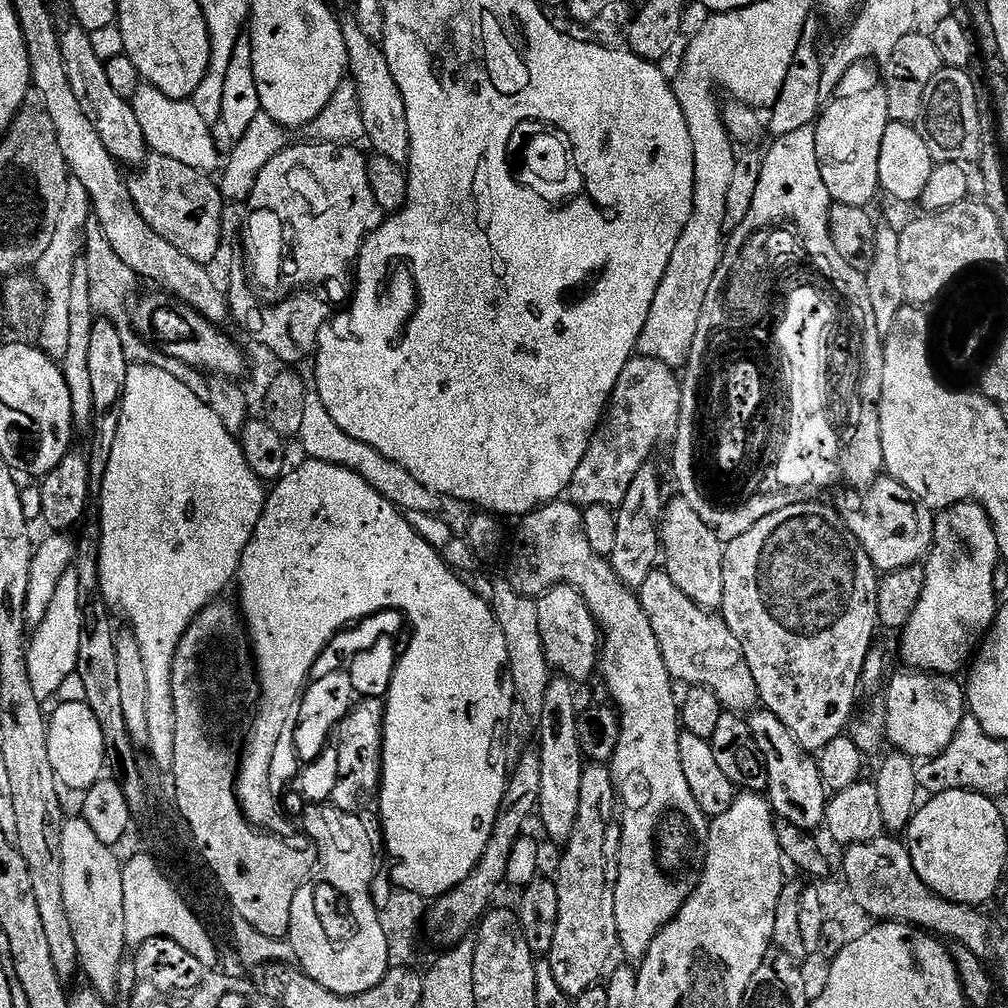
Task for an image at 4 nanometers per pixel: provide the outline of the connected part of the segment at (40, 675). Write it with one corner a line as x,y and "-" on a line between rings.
70,570
62,574
58,590
54,590
54,602
50,602
50,614
42,618
40,627
35,629
33,638
28,644
28,673
30,686
41,702
48,699
67,682
73,679
78,662
78,645
82,642
82,606
78,590
78,574

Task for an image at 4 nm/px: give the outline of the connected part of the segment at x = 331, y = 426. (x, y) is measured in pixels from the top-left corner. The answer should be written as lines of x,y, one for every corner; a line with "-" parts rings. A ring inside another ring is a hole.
310,392
306,398
298,443
301,444
306,452
304,454
309,459
328,462
330,465
340,465
351,472
358,473
364,481
374,486
390,503
404,512
422,511
436,514
441,511
439,509
442,504
441,497
431,492
426,486
422,486
422,482
418,482
418,478
414,478
414,474
410,474
402,466
390,462
390,458
378,454
373,447
366,446
365,443
358,442
345,434
330,418
329,412
322,404
321,396
315,392

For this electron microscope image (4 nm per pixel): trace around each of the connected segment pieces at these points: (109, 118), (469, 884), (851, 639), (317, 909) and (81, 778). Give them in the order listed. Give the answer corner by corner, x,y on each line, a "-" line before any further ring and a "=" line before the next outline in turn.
69,22
59,29
60,49
66,62
66,78
70,78
70,90
74,90
74,98
82,102
82,110
90,122
94,122
94,130
98,130
98,138
102,138
102,146
110,150
110,154
121,165
143,165
150,155
150,149
144,140
142,125
133,105
123,100
110,86
110,78
106,78
105,61
94,54
92,38
82,25
=
524,750
521,752
519,760
515,761
514,767
511,769
510,775
508,777
508,788
507,790
504,791
504,800
501,802
500,809
498,810
498,814
496,815
496,821
494,822
494,830
490,834
490,842
486,842
486,850
482,854
482,858
480,859
480,861
477,862
475,870
473,870
473,872
470,875
468,875
467,878
464,879
459,886
457,886
457,888
451,888
449,892
445,892
443,896
439,897
439,899
437,899
435,903
433,903
431,907
427,909
426,926
429,926
428,936
430,939
433,940
434,943
444,944
443,946
451,946
454,944
458,944
460,943
461,940
469,939
470,933
468,933
468,931
470,931
471,928
473,931
473,929
475,929
477,925
480,924
482,917
485,915
485,913
489,911
490,905
493,903
493,901
491,902
491,900
492,895
494,895
496,892
496,887
498,887
499,884
501,886
505,883
505,876
507,874
507,866
510,863
511,851
514,850
516,840
521,839
522,836
522,832
520,832
520,827
522,827
523,824
526,823
527,820
531,818
531,816
533,819
534,813
537,811
538,805
540,803
541,790
542,790
542,762
540,761
539,751
532,750
532,752
529,752
529,750
=
805,502
787,506
784,510
770,514
763,518
750,530
741,531
739,536
731,537
724,549
724,607
722,615
730,626
734,638
744,651
744,660
750,666
750,674
754,674
754,682
758,686
760,704
767,711
773,712
778,718
782,718
782,726
794,734
794,738
807,752
819,754
826,746
826,742
834,742
834,738
845,735
848,719
856,708
856,691
862,688
864,678
864,663
869,650
874,647
872,640
878,629
878,602
876,590
878,587
878,573
876,567
870,562
861,540
849,530
847,522
834,507
827,508
824,504
812,504
=
324,809
323,811
314,811
310,814
306,814
303,817
304,832
300,846
303,851
311,848
312,840
316,848
316,856
318,858
318,865
311,864
311,862
305,863
304,869
309,879
304,882
302,887
299,888
298,894
295,895
294,903
291,906
290,912
290,926
288,927
287,939
291,946
294,948
297,965
301,968
301,971
305,972
308,977
313,978
320,986
324,986
326,990
330,990
331,993
336,993
339,996
357,996
358,994
365,993
366,990
373,989
374,986
380,984
382,978
385,977
390,968
388,958
388,942
386,942
386,935
382,930
379,922
379,907
377,902
375,903
371,890
376,872
378,870
378,852
377,848
380,847
377,841
372,841
367,838
366,833
363,832
363,828
360,828
360,824
355,824
355,820
339,815
=
76,698
76,700
64,702
53,713
51,711
47,750
50,755
50,764
54,767
57,783
66,790
68,788
87,792
97,781
103,779
107,760
102,728
92,709
83,700

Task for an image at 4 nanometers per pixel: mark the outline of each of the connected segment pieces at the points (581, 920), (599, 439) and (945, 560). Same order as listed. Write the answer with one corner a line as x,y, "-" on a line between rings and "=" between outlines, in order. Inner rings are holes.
604,766
585,767
582,798
578,798
578,822
563,849
560,877
556,876
554,880
558,892
557,929
553,948
546,955
546,962
550,970
554,970
558,986
562,986
567,996
573,998
601,983
613,963
612,951
615,953
618,948
614,890
620,873
621,823
616,784
611,771
=
633,355
622,370
612,391
606,415
593,436
582,462
576,465
574,478
566,493
567,499
581,509
590,506
620,507
626,490
634,482
638,470
653,459
652,451
659,444
671,445
679,430
683,390
677,369
654,358
=
971,502
953,504
936,516
932,550
924,564
922,598
918,598
914,614
910,614
907,626
902,629
901,636
904,637
900,640
900,656
908,663
905,665
916,670
955,677
956,671
960,667
963,669
973,659
974,653
996,620
996,564
1000,563
996,527
992,525
992,519
982,505

